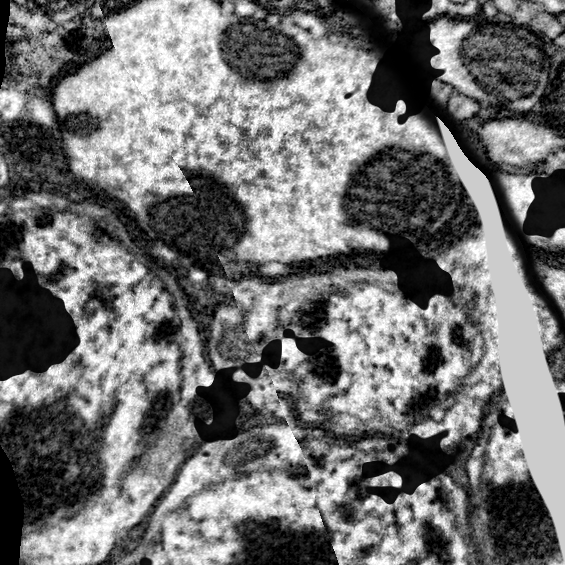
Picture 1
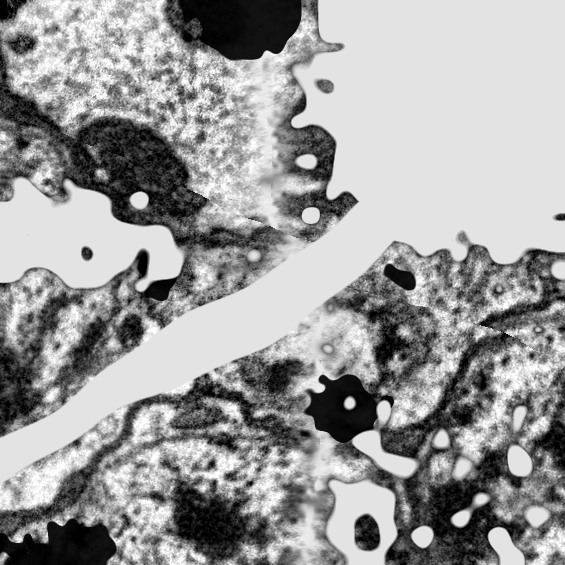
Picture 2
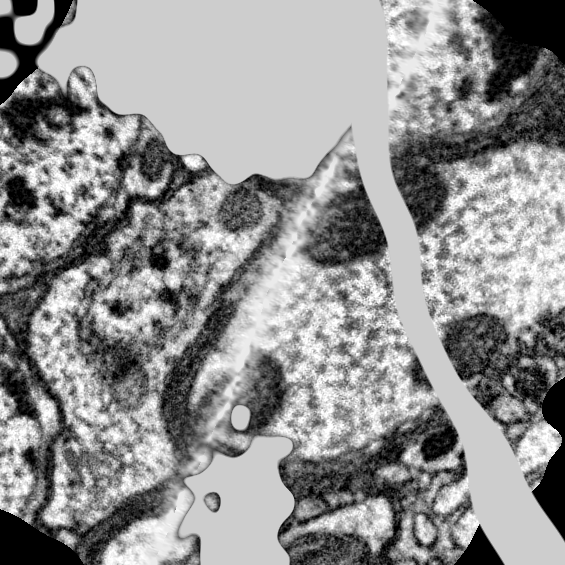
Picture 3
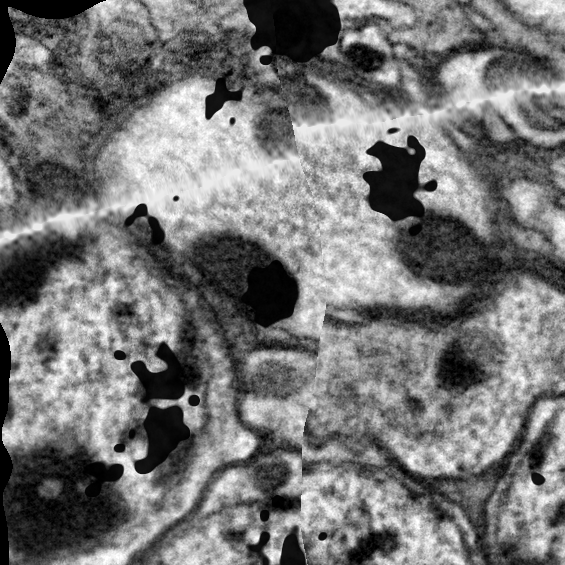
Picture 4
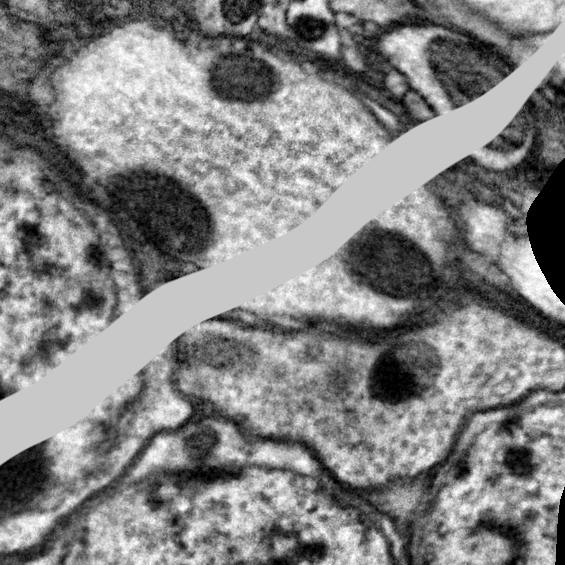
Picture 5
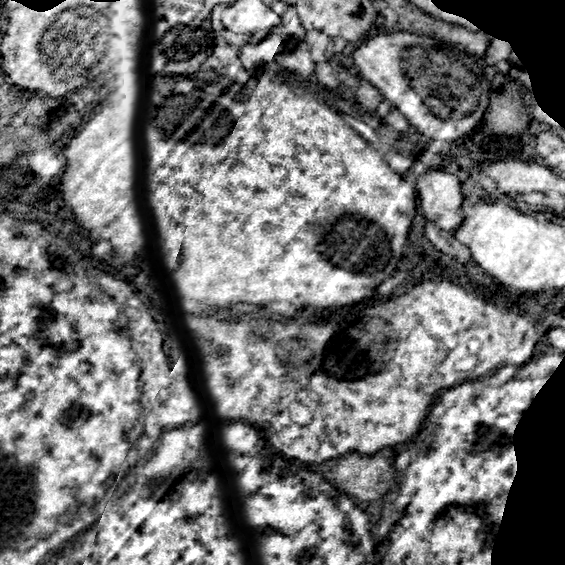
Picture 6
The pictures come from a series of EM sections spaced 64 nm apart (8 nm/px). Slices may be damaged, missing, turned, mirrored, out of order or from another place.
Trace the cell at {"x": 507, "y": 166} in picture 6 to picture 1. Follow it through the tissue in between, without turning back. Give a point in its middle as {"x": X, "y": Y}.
{"x": 516, "y": 142}

